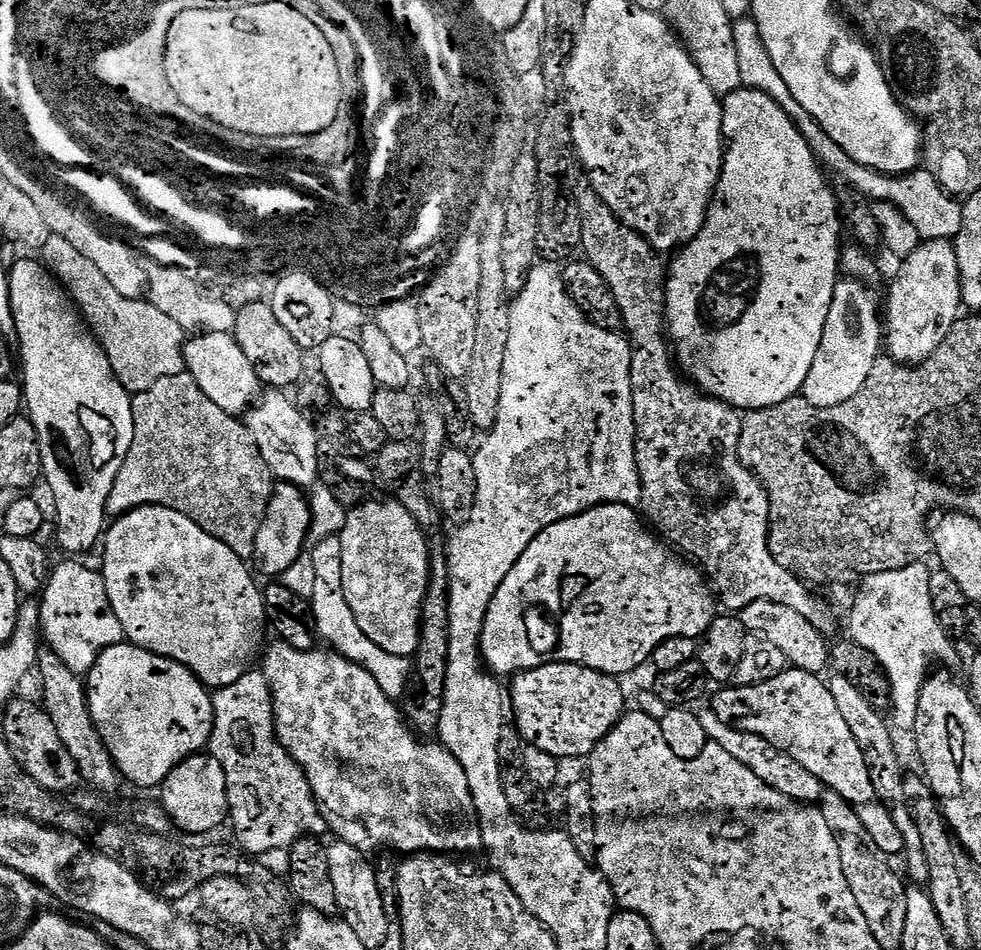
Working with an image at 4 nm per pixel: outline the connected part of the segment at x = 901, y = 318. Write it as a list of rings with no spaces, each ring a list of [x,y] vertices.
[[[924,240],[899,266],[888,292],[886,352],[897,364],[915,366],[930,359],[961,319],[958,258],[952,240]]]

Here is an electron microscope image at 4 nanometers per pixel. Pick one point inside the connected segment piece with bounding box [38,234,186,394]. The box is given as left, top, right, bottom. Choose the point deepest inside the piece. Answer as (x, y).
(144, 345)

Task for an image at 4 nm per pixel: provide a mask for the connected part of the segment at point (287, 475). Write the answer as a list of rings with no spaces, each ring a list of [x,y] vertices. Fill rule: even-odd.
[[[268,390],[249,407],[246,423],[254,442],[258,442],[258,450],[262,450],[262,458],[277,481],[292,484],[301,490],[308,490],[312,483],[317,483],[318,470],[318,438],[314,434],[314,426],[298,410],[295,399],[284,390]]]

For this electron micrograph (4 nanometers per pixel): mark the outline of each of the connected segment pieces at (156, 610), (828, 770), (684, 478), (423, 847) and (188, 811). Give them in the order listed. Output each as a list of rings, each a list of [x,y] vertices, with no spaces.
[[[145,504],[133,507],[132,511],[124,516],[117,516],[111,521],[110,527],[102,537],[103,548],[104,568],[102,567],[102,575],[106,594],[110,598],[110,606],[114,610],[114,614],[118,614],[118,622],[122,622],[122,630],[127,643],[136,644],[139,648],[145,648],[154,654],[165,656],[182,666],[186,666],[209,690],[230,686],[249,672],[253,667],[252,659],[255,658],[256,651],[258,651],[258,656],[265,643],[264,593],[261,585],[256,585],[257,577],[254,575],[253,569],[238,554],[234,554],[234,550],[230,550],[230,546],[226,546],[226,542],[218,542],[218,538],[206,534],[206,530],[202,530],[202,526],[198,526],[198,522],[190,522],[190,518],[186,518],[186,514],[178,514],[178,510]]]
[[[789,667],[788,671],[778,674],[778,678],[770,678],[770,682],[745,688],[721,687],[720,693],[711,697],[710,706],[726,726],[746,734],[758,734],[778,746],[778,750],[790,754],[790,758],[802,762],[810,774],[824,783],[825,789],[837,792],[854,808],[870,838],[887,857],[899,857],[904,851],[902,834],[898,826],[894,826],[890,810],[886,810],[878,798],[874,782],[870,782],[866,758],[842,718],[842,710],[834,703],[834,694],[830,694],[827,683],[820,679],[815,672]]]
[[[583,187],[577,190],[574,201],[576,213],[582,222],[579,247],[583,259],[594,266],[602,278],[606,278],[606,286],[610,286],[610,294],[614,294],[614,302],[618,302],[618,310],[622,314],[628,345],[632,347],[630,398],[634,406],[636,465],[640,475],[638,508],[643,519],[673,549],[699,565],[710,581],[721,609],[739,614],[746,606],[750,606],[750,602],[769,600],[790,606],[790,610],[798,610],[798,614],[802,614],[806,622],[810,622],[818,631],[831,634],[836,628],[835,610],[822,597],[815,596],[812,593],[815,591],[799,576],[774,562],[774,554],[768,545],[768,529],[773,517],[768,491],[736,453],[740,441],[741,413],[722,400],[715,400],[713,396],[694,390],[674,363],[674,352],[666,335],[666,268],[660,265],[661,257],[637,232],[623,224],[614,210],[610,210],[610,206],[606,206],[606,202],[602,202],[602,198],[598,198],[591,187]]]
[[[283,642],[275,643],[272,645],[269,643],[268,653],[266,653],[267,648],[263,653],[265,656],[262,671],[272,695],[276,736],[282,747],[292,755],[296,765],[304,771],[304,777],[310,782],[310,790],[314,794],[316,803],[319,804],[320,811],[326,817],[327,827],[330,832],[332,828],[333,837],[336,840],[345,840],[359,852],[365,854],[373,854],[372,852],[378,851],[379,848],[393,848],[396,852],[404,852],[400,854],[457,854],[456,852],[481,851],[484,848],[480,819],[476,816],[474,798],[470,794],[470,782],[466,782],[466,770],[462,770],[458,758],[454,758],[454,754],[450,754],[448,748],[439,742],[428,744],[432,742],[417,735],[411,723],[406,719],[401,705],[391,700],[383,690],[378,690],[378,682],[374,682],[374,678],[368,678],[365,668],[358,670],[358,664],[351,667],[346,657],[339,656],[337,652],[331,650],[307,652],[306,650],[294,650],[294,646]]]
[[[197,754],[186,758],[169,774],[158,792],[173,825],[184,832],[193,832],[200,836],[203,832],[212,832],[220,828],[229,819],[228,787],[222,762],[211,754]]]

